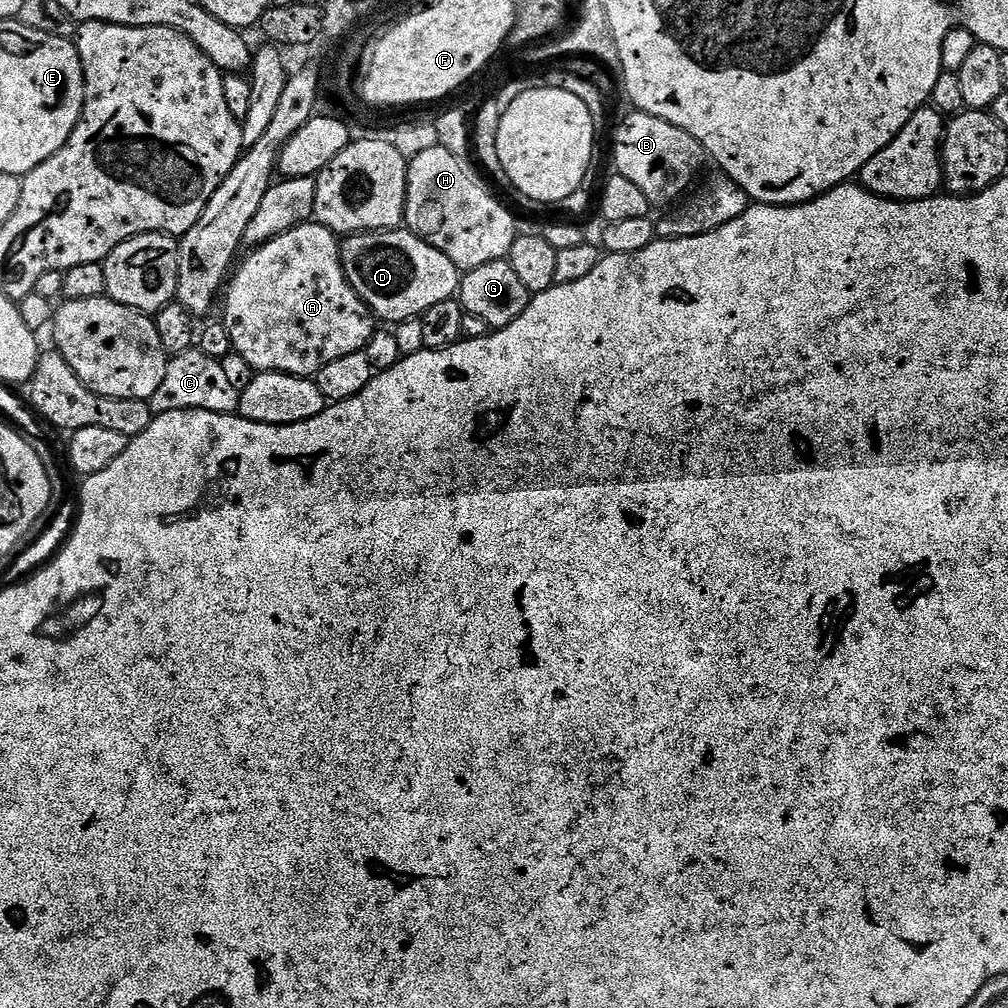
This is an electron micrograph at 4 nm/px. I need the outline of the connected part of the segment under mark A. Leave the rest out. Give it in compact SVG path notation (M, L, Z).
M315 222L300 224L294 230L290 230L273 240L266 241L259 248L251 249L247 255L248 257L244 261L242 261L243 259L239 261L239 264L241 263L240 269L238 269L238 264L235 271L231 273L230 283L227 285L226 295L223 297L223 300L225 300L222 322L232 339L232 347L235 355L242 357L253 370L257 373L285 372L288 376L312 378L315 377L318 370L322 370L322 366L334 362L337 358L346 358L346 354L354 354L355 352L362 352L367 349L373 332L377 331L378 324L368 305L362 302L362 298L358 298L358 294L350 286L350 282L344 273L344 267L340 265L340 240L338 239L337 233Z

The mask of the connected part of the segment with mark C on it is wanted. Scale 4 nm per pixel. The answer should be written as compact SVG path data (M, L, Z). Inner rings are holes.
M189 350L169 359L166 378L162 378L162 386L154 390L150 403L157 416L170 410L210 410L232 414L239 409L240 393L241 389L230 386L230 378L226 378L221 361L210 358L205 352Z

